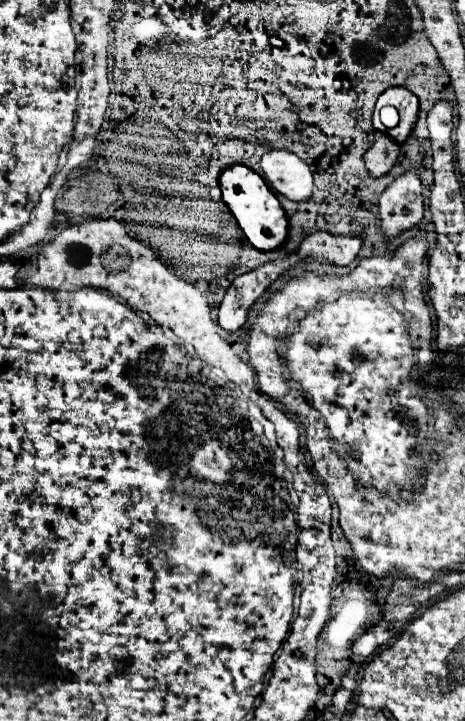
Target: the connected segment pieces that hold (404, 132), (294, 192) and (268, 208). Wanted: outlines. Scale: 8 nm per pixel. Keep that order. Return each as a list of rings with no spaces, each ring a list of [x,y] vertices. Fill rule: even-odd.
[[[392,86],[388,90],[382,92],[382,96],[378,98],[376,102],[376,108],[374,108],[374,118],[372,118],[372,124],[376,130],[380,132],[386,132],[388,136],[392,136],[398,144],[402,144],[408,134],[412,132],[414,124],[416,124],[416,118],[418,118],[418,98],[404,86]],[[382,106],[396,106],[398,112],[400,112],[400,122],[396,128],[386,128],[382,122],[380,122],[380,108]]]
[[[268,150],[262,160],[268,184],[288,200],[308,200],[312,196],[312,170],[288,150]]]
[[[244,164],[226,166],[218,176],[218,184],[220,184],[224,204],[230,208],[230,212],[234,214],[244,236],[248,238],[248,242],[254,248],[274,250],[284,242],[286,228],[288,228],[286,214],[284,214],[278,198],[272,194],[272,190],[266,186],[264,178],[258,172],[254,172],[252,168],[244,166]]]

